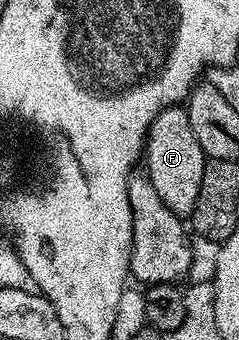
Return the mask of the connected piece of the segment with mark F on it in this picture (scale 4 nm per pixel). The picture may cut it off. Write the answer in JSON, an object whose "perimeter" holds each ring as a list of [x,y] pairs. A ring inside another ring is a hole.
{"perimeter":[[[183,104],[167,105],[150,123],[148,139],[144,143],[142,165],[145,165],[149,183],[158,191],[158,199],[174,211],[181,219],[191,218],[194,203],[198,201],[198,187],[201,186],[202,171],[206,158],[194,131],[190,131],[190,119]]]}

